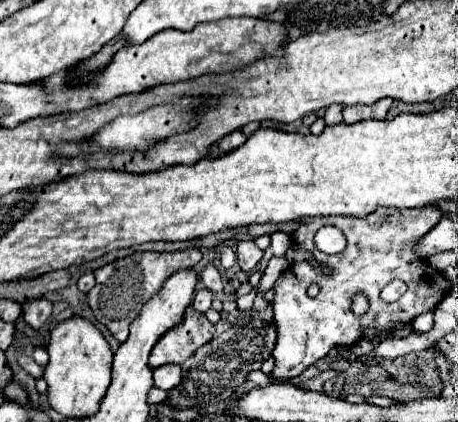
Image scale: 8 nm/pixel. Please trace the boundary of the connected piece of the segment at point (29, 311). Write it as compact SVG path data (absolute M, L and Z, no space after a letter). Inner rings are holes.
M36 298L36 300L24 302L22 314L24 314L24 320L38 330L40 326L44 326L48 316L52 314L52 302L46 300L46 298Z

